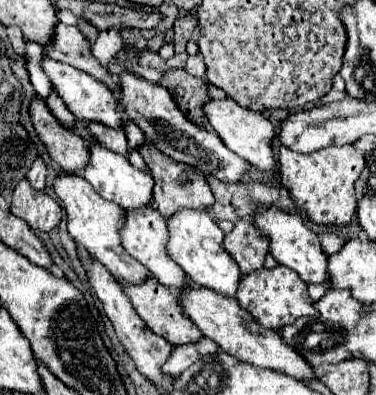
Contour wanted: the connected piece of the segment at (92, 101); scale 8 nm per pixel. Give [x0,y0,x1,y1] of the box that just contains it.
[42,55,122,129]

